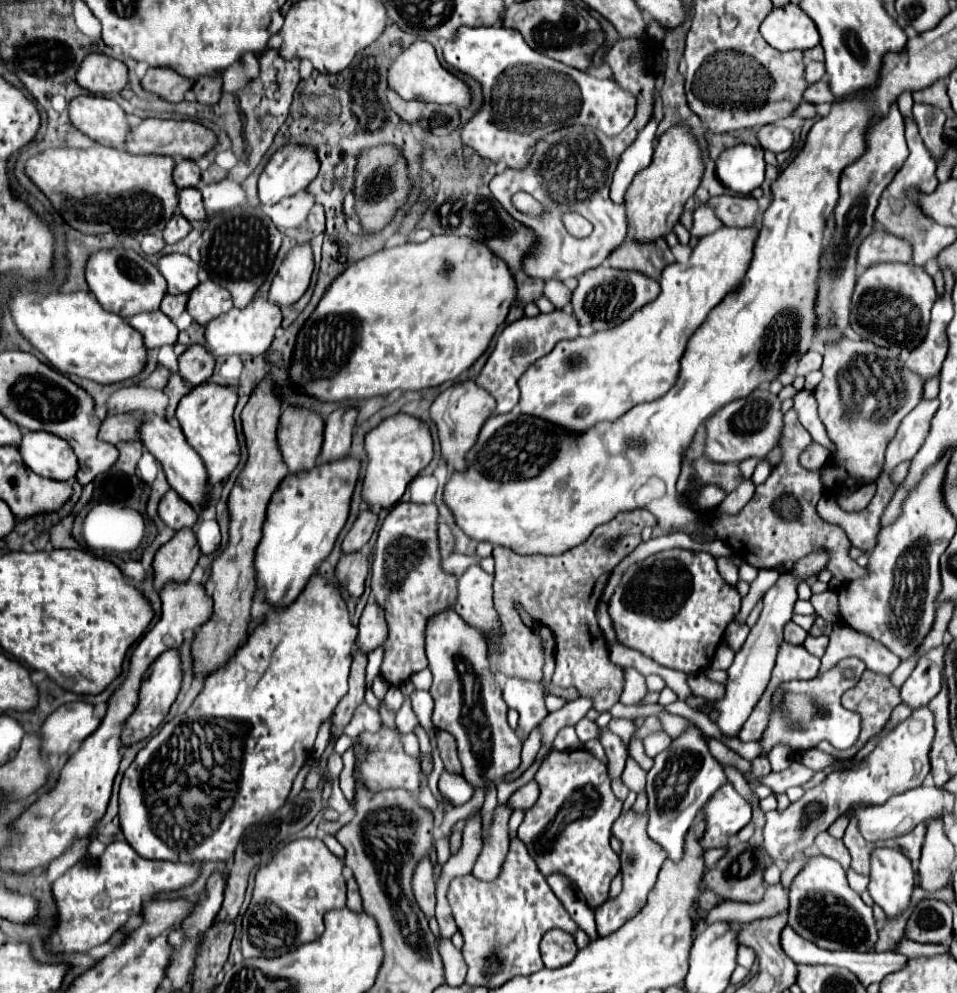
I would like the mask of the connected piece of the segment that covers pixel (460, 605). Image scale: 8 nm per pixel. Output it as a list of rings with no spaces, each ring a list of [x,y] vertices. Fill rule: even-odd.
[[[471,565],[457,579],[457,601],[453,609],[473,627],[481,629],[489,637],[495,629],[497,613],[493,609],[493,575],[485,573],[479,565]]]

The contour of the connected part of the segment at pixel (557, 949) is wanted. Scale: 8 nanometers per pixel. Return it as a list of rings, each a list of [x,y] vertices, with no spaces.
[[[551,929],[543,935],[541,941],[541,955],[547,969],[557,969],[563,965],[569,965],[575,959],[577,945],[571,933],[561,929]]]

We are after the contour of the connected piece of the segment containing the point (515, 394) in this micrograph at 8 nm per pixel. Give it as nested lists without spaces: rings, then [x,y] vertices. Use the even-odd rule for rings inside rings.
[[[555,309],[551,313],[539,313],[537,317],[521,317],[509,323],[497,337],[495,349],[481,369],[477,383],[497,399],[495,413],[509,413],[519,403],[519,377],[543,355],[547,355],[559,341],[579,335],[579,319],[573,313]]]

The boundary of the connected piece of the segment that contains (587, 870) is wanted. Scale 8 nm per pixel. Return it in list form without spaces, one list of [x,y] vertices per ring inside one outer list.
[[[587,749],[553,751],[547,755],[547,759],[537,769],[535,781],[539,783],[541,795],[537,799],[537,805],[533,805],[527,811],[523,823],[519,825],[519,839],[527,845],[527,851],[537,863],[537,869],[545,877],[553,873],[565,875],[571,883],[579,887],[589,907],[599,907],[603,901],[607,901],[609,883],[619,871],[619,855],[611,849],[609,839],[611,839],[611,827],[615,823],[615,817],[619,817],[621,805],[623,805],[611,791],[607,769]]]

